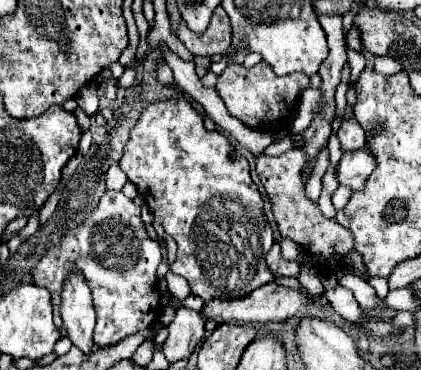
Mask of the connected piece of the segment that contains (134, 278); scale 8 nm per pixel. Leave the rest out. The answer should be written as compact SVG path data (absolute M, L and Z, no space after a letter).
M107 191L79 229L73 229L59 245L47 249L35 269L31 269L31 277L33 285L41 285L55 295L61 293L61 265L73 265L83 271L97 313L93 341L105 349L119 343L123 337L153 325L153 319L157 317L155 309L161 305L155 275L159 263L161 247L147 235L139 207L121 191Z

